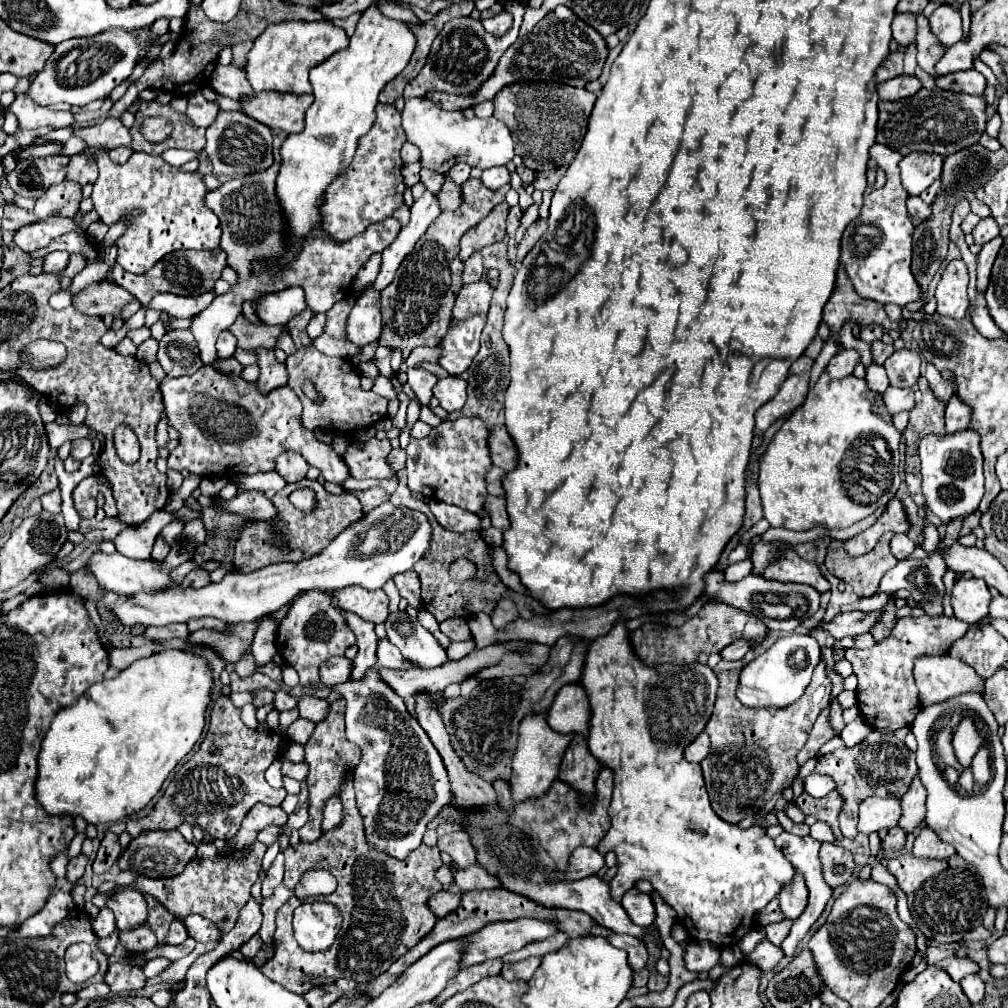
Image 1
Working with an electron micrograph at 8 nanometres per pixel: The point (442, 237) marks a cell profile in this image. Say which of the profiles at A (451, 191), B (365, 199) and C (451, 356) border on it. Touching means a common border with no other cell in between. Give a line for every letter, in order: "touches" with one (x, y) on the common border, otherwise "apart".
A: touches (459, 203)
B: apart
C: touches (444, 334)

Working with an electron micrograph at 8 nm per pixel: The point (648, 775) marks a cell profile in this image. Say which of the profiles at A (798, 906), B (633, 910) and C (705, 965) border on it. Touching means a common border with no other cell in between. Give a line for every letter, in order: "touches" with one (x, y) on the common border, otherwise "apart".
A: touches (788, 884)
B: touches (625, 891)
C: touches (707, 941)

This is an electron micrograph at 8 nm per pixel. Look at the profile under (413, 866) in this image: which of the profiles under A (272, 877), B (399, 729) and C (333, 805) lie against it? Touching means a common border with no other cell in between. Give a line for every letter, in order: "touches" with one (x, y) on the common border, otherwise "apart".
A: touches (284, 866)
B: touches (365, 831)
C: touches (344, 815)

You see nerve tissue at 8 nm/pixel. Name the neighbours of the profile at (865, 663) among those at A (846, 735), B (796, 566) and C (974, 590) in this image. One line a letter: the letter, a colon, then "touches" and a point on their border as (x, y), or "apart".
A: touches (867, 722)
B: apart
C: touches (961, 620)

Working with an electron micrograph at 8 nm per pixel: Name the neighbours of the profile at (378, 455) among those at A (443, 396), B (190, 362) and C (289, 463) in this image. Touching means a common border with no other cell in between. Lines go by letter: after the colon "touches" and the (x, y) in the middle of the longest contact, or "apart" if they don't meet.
A: apart
B: touches (346, 465)
C: apart

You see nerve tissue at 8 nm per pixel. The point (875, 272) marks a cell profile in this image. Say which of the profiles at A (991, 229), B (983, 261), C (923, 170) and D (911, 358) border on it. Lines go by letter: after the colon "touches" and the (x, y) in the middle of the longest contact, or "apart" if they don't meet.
A: apart
B: apart
C: touches (900, 177)
D: apart

